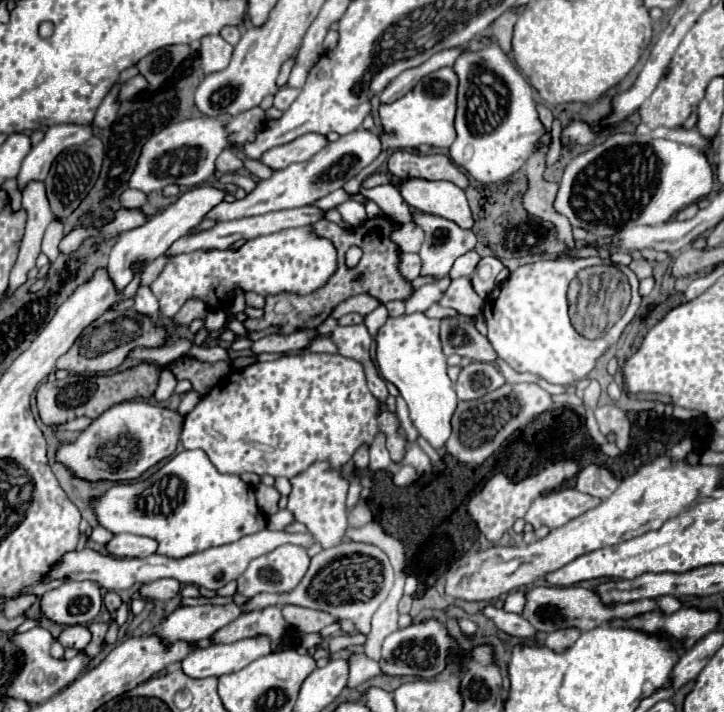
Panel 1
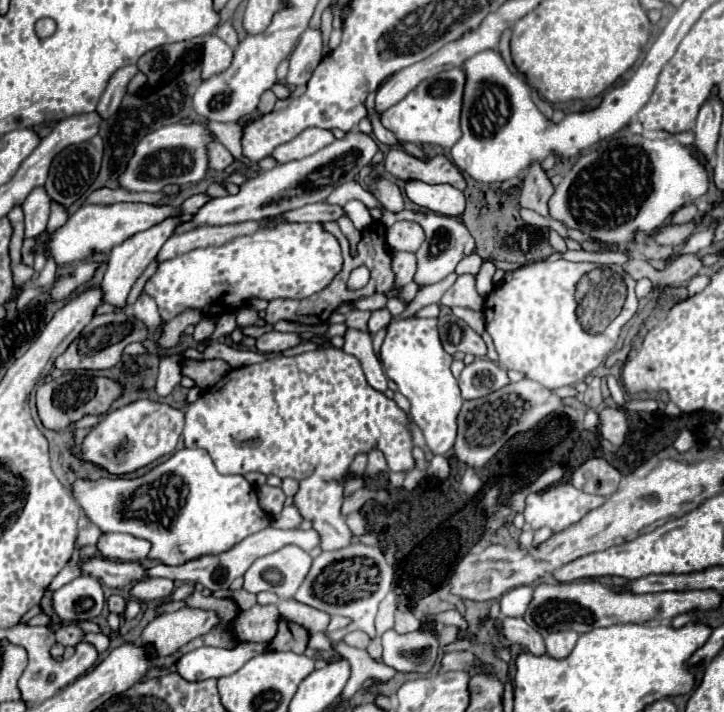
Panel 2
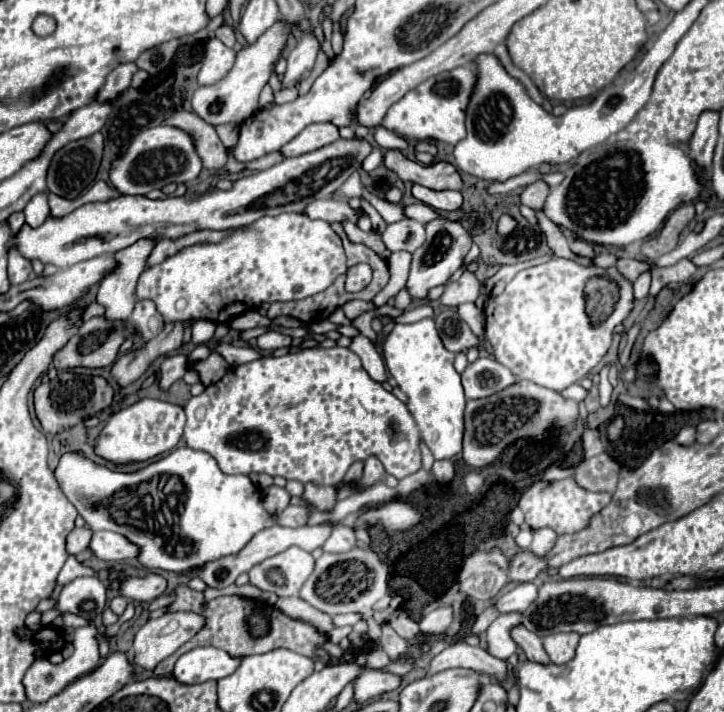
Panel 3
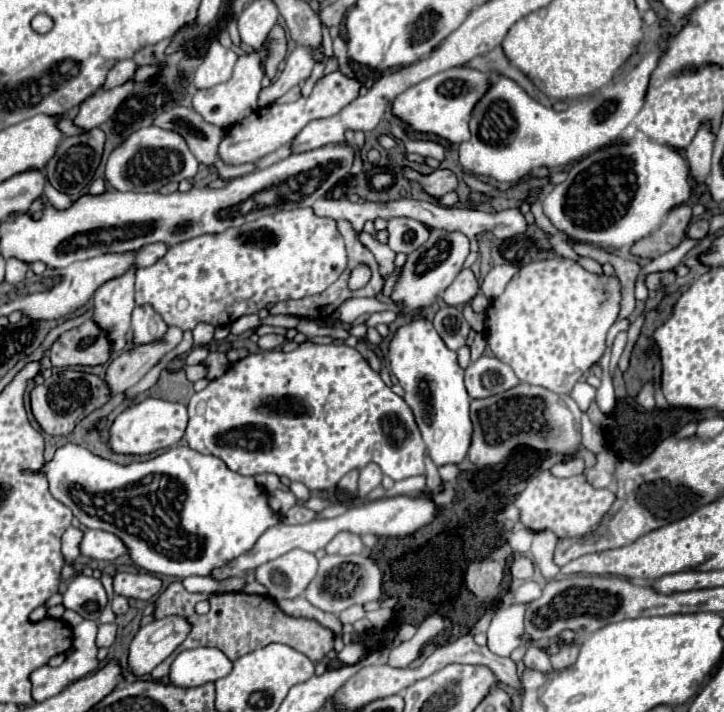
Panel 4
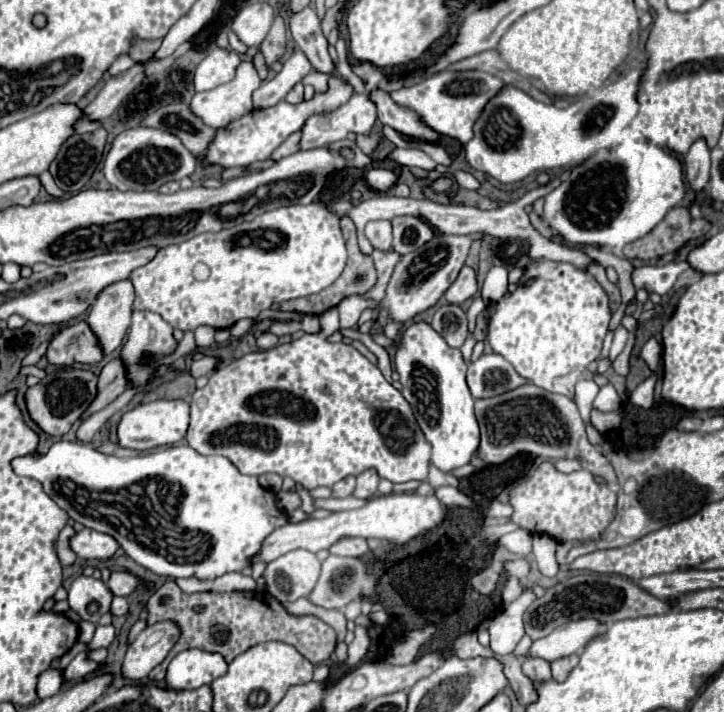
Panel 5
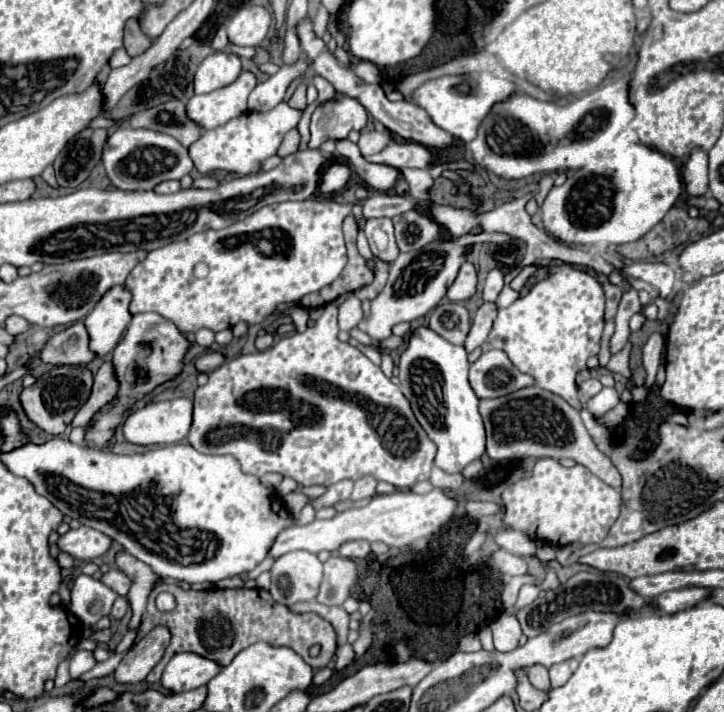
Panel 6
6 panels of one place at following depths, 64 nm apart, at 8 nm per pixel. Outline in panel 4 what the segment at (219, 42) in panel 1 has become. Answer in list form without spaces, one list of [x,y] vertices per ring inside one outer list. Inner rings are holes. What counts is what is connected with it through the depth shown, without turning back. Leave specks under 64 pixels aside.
[[[214,40],[204,56],[204,62],[196,70],[196,78],[194,78],[196,88],[212,88],[220,82],[226,82],[232,76],[236,58],[238,54],[234,50],[224,48],[218,40]]]

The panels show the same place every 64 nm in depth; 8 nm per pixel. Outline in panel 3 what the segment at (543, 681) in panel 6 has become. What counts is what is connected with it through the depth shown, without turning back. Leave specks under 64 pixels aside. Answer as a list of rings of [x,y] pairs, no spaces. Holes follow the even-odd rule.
[[[524,624],[514,626],[514,628],[510,630],[510,634],[512,634],[512,640],[514,640],[522,650],[524,650],[524,654],[526,654],[528,660],[544,662],[544,664],[550,662],[546,650],[544,650],[544,646],[542,646],[542,638],[540,638],[538,634],[530,632]]]

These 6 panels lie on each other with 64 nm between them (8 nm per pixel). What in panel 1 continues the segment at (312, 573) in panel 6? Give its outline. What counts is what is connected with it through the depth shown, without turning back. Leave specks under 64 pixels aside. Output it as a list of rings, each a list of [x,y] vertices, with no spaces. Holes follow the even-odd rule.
[[[284,544],[254,558],[246,572],[236,580],[238,594],[252,598],[260,592],[290,592],[304,578],[310,556],[302,546]]]

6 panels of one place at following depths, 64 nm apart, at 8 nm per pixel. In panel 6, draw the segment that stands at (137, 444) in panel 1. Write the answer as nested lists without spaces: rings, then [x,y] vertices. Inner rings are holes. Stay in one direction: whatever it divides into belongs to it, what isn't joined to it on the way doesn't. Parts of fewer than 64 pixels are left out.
[[[174,398],[164,402],[150,402],[134,410],[124,426],[124,438],[130,444],[176,444],[188,436],[192,424],[192,400]]]

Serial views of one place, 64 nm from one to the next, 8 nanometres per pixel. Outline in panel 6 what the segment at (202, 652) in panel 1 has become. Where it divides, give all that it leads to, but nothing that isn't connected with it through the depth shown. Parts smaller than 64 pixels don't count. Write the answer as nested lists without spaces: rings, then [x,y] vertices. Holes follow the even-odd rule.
[[[196,652],[176,654],[164,668],[162,686],[170,692],[184,692],[206,686],[222,666],[216,660],[204,658]]]

